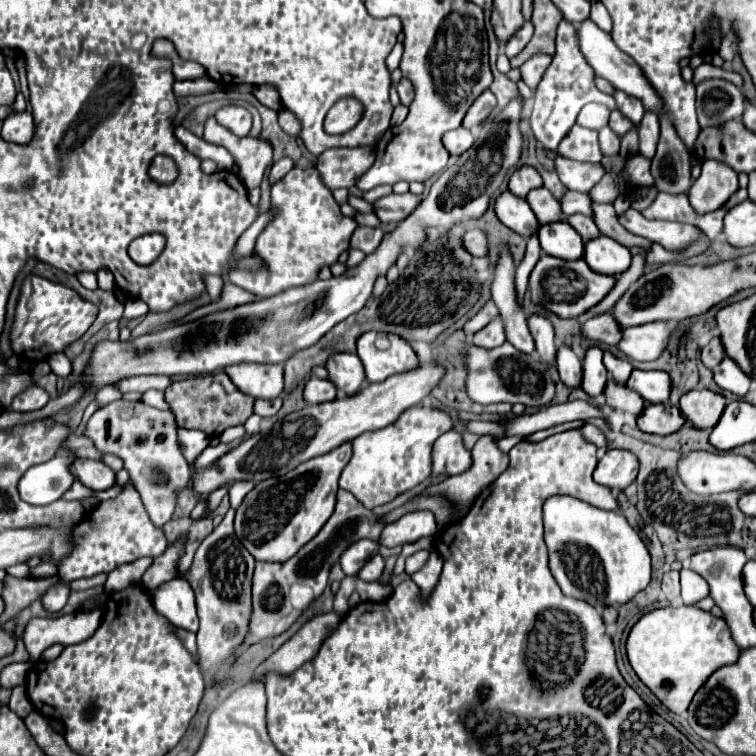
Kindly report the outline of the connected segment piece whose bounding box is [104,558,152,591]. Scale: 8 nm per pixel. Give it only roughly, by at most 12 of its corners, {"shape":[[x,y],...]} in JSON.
{"shape":[[140,558],[108,574],[105,591],[120,591],[138,583],[152,566]]}

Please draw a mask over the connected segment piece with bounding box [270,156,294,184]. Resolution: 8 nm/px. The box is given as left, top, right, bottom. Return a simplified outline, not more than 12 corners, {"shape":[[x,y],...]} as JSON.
{"shape":[[288,156],[274,162],[270,170],[270,184],[290,172],[294,162]]}

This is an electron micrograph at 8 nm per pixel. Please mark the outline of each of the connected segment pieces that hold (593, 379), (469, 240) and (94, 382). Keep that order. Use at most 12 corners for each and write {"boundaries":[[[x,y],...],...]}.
{"boundaries":[[[590,348],[584,358],[582,390],[598,398],[608,376],[602,350]],[[468,230],[462,244],[472,256],[486,256],[482,230]],[[522,98],[356,268],[92,350],[90,388],[280,364],[356,314],[426,228],[480,218],[522,154]]]}

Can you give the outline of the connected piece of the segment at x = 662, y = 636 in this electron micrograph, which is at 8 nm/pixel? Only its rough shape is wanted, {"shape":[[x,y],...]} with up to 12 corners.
{"shape":[[696,606],[646,612],[626,654],[636,676],[682,714],[740,648]]}

